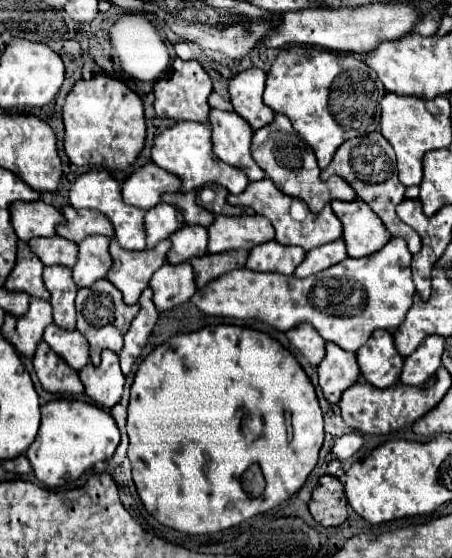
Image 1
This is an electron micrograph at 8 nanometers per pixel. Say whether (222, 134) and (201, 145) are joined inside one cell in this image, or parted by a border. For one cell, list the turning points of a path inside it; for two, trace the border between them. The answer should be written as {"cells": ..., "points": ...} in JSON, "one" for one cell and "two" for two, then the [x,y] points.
{"cells":"two","points":[[208,123],[211,127],[211,142],[215,156],[229,164],[229,166],[242,170],[250,182]]}

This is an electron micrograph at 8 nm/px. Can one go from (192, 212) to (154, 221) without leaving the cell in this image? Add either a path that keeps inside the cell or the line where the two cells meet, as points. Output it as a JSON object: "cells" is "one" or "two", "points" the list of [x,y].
{"cells":"two","points":[[162,201],[172,204],[173,206],[175,206],[175,208],[178,208],[181,211],[181,214],[183,215],[185,224]]}

